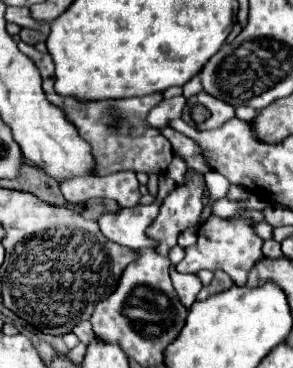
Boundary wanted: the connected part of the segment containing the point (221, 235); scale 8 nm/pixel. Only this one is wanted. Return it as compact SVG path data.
M210 216L202 226L200 226L200 242L190 246L186 252L186 258L176 266L180 272L192 272L196 274L198 270L224 270L232 276L232 280L238 286L246 284L246 278L250 270L264 258L262 254L262 244L264 240L254 232L254 220L250 218L220 218L220 216Z

